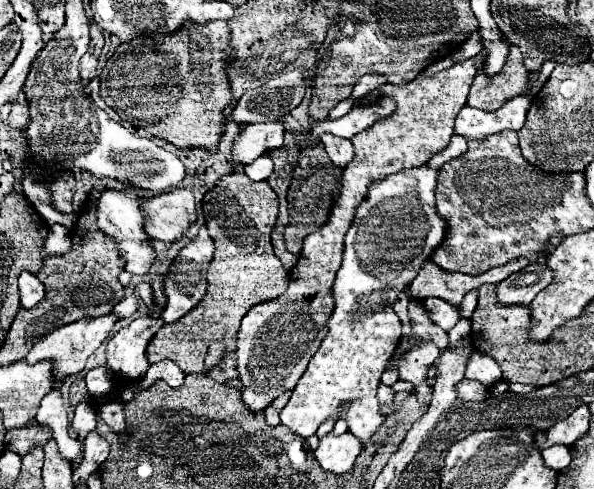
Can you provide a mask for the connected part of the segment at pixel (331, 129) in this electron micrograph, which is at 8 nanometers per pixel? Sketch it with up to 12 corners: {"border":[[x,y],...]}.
{"border":[[390,97],[354,105],[336,121],[318,121],[310,137],[324,133],[352,139],[396,111]]}

